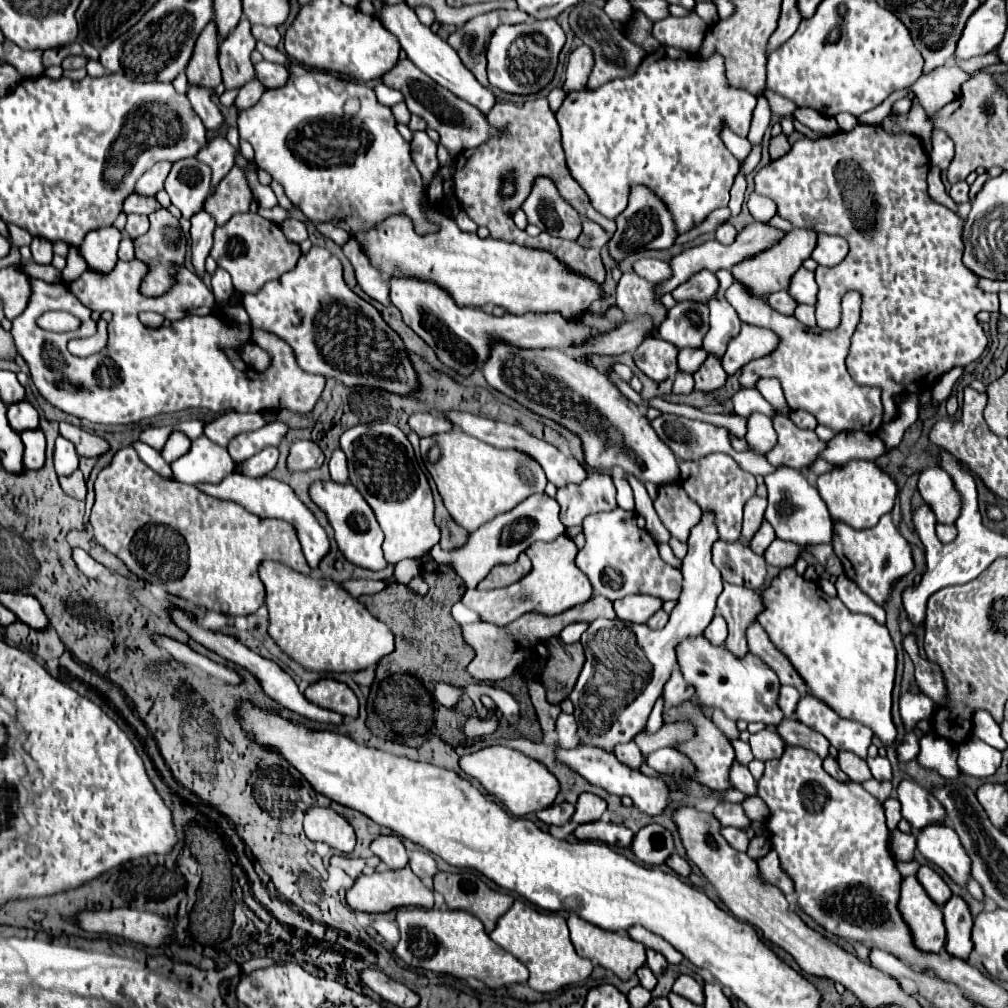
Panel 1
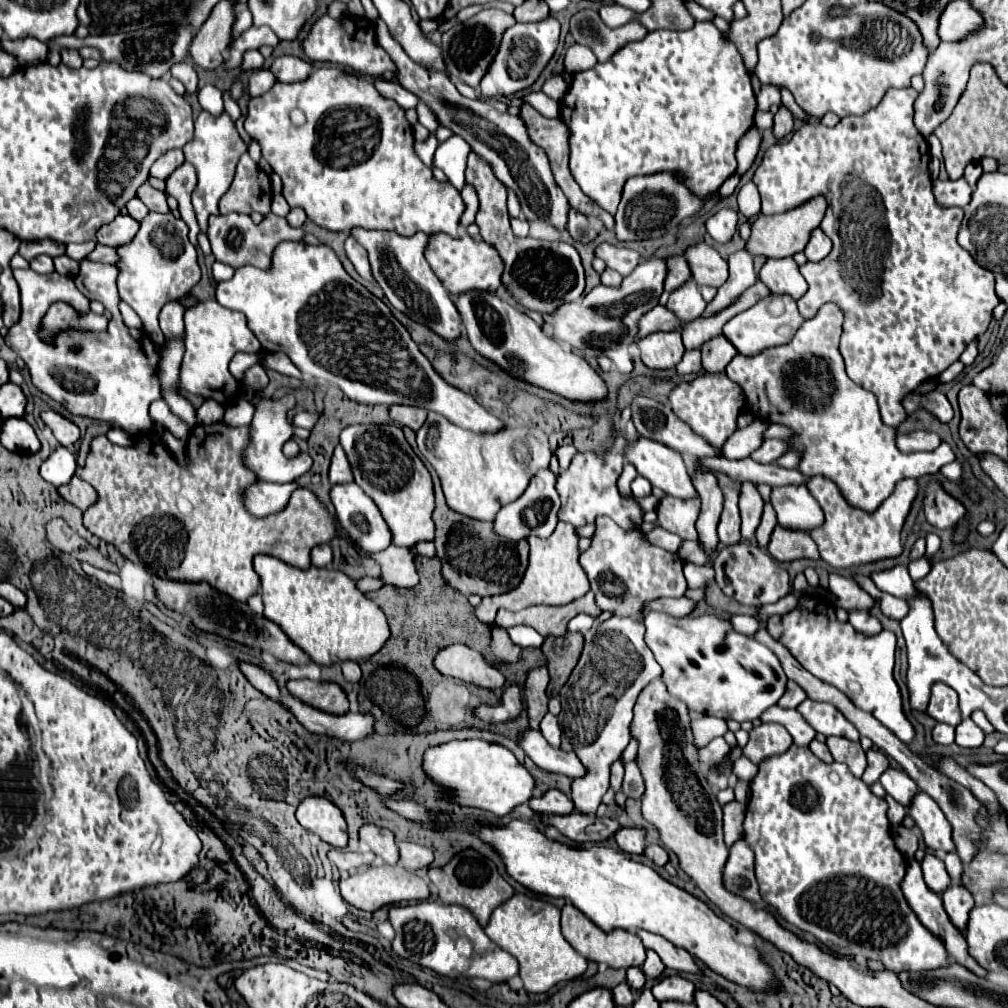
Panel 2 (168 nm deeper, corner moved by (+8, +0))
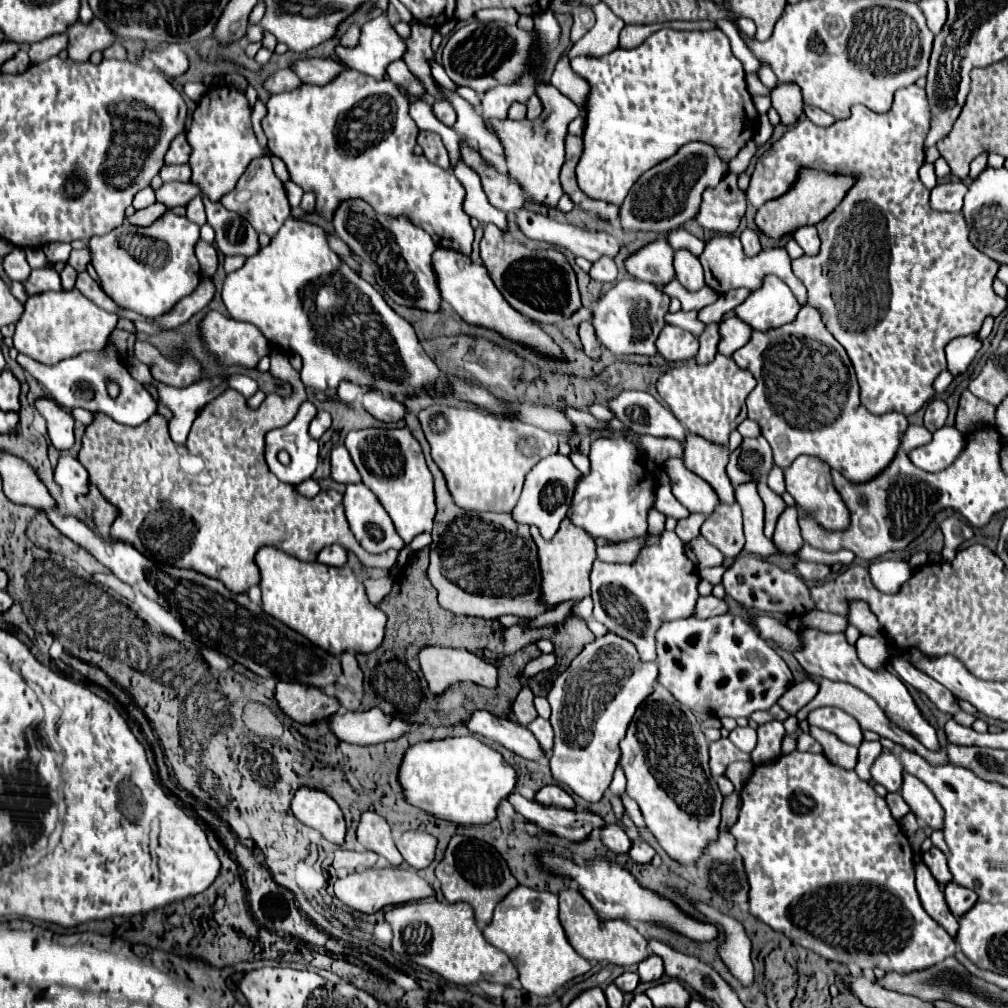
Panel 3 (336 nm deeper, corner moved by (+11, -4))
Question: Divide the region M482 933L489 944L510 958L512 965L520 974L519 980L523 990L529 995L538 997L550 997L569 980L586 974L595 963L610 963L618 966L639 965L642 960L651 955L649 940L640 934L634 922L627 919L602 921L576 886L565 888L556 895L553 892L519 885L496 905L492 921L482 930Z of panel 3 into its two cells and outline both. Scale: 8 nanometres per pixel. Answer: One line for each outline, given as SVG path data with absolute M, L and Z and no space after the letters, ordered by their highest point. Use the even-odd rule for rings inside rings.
M517 886L496 905L492 921L482 933L489 944L510 958L520 974L523 990L529 995L550 997L569 980L586 974L593 966L568 941L559 919L559 895L553 892Z
M576 886L559 892L559 919L570 944L580 956L595 963L618 966L638 964L651 955L649 940L627 919L602 921Z

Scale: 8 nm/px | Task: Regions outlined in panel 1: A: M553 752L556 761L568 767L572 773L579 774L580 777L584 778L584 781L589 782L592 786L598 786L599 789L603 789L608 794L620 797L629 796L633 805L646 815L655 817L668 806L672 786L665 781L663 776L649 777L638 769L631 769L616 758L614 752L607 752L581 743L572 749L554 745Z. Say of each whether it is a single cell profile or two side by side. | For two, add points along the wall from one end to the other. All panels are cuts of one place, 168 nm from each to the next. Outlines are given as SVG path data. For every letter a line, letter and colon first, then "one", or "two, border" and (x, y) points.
A: one

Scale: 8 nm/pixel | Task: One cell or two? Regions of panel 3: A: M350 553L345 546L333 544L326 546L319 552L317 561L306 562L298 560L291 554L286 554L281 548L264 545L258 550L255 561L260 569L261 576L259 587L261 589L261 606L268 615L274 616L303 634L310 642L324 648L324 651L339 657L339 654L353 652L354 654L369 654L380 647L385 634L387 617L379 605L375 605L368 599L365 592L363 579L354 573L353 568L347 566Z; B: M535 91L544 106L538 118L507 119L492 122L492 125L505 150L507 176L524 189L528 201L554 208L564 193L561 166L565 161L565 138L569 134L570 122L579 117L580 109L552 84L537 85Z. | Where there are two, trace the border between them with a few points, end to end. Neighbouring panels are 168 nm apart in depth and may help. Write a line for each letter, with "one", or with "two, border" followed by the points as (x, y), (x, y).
A: two, border (317, 561), (327, 565), (346, 565)
B: one

